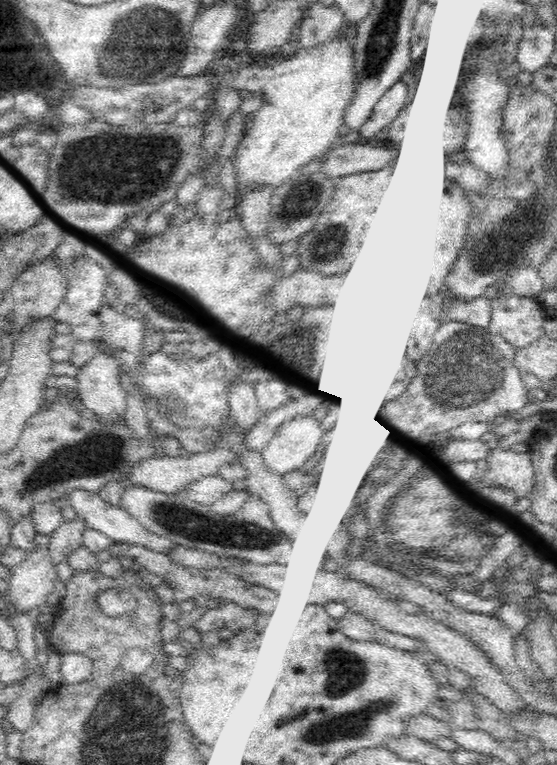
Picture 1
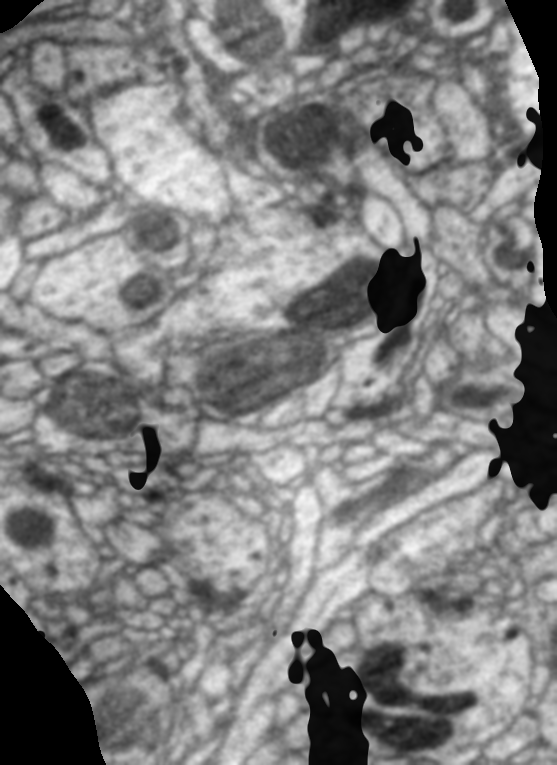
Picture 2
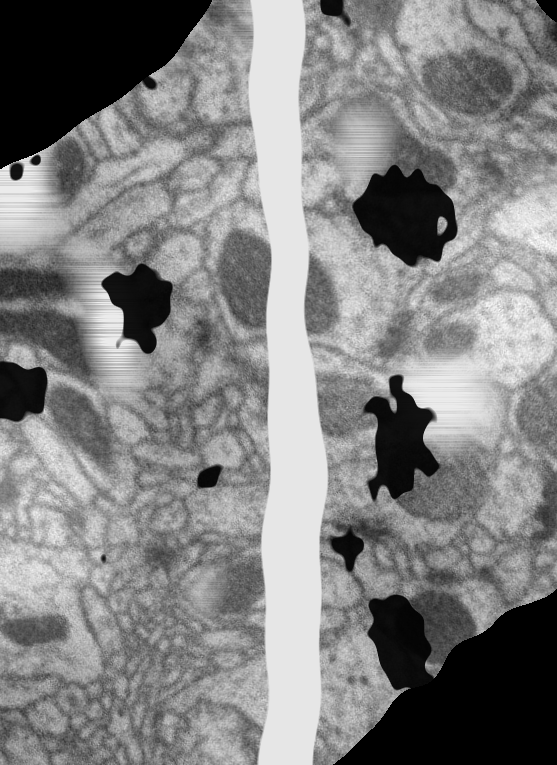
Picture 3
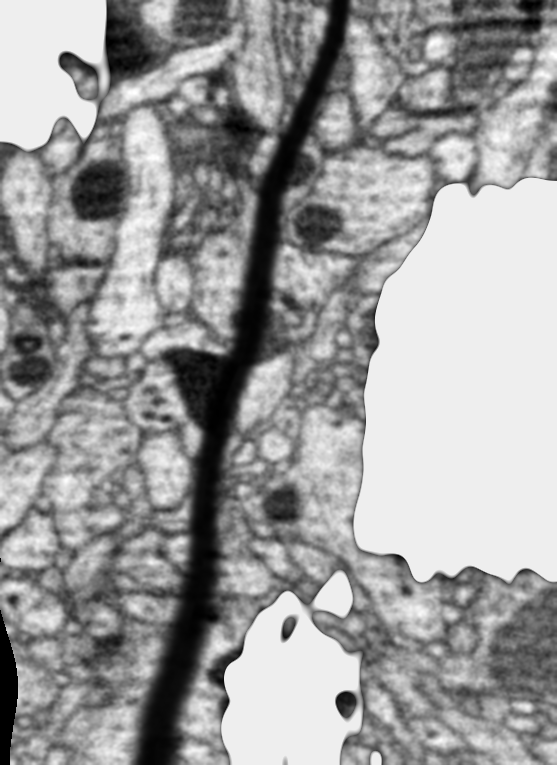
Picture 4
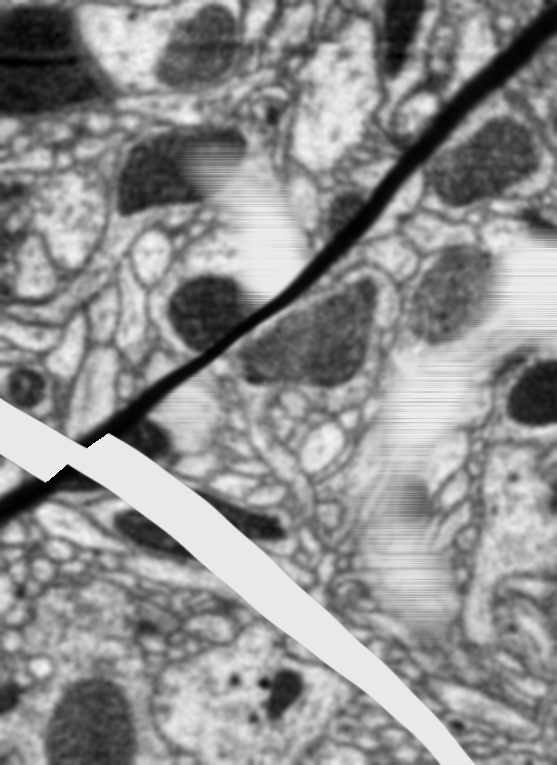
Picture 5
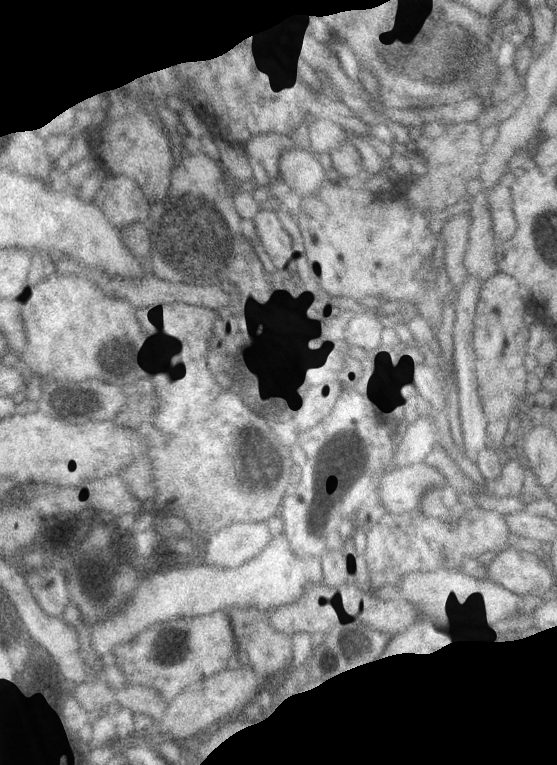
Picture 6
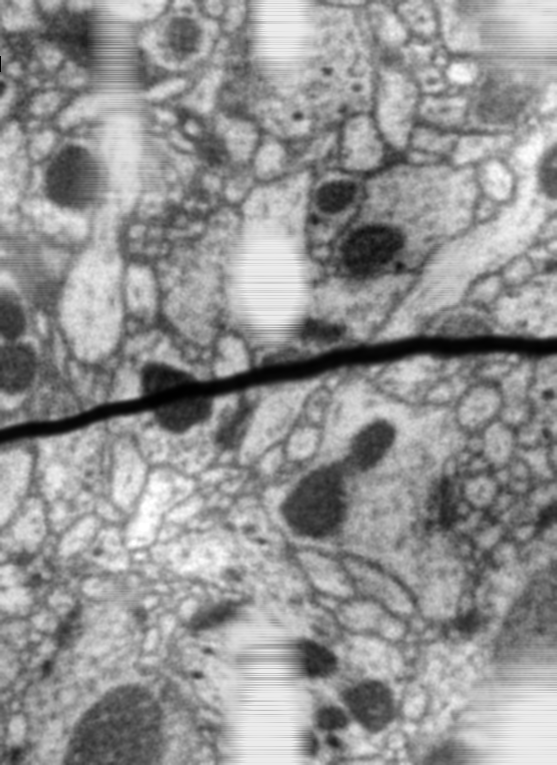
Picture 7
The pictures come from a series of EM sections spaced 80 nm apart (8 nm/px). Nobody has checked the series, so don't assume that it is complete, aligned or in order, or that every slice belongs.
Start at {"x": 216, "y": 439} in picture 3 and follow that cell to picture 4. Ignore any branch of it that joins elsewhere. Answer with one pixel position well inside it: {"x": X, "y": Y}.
{"x": 275, "y": 446}

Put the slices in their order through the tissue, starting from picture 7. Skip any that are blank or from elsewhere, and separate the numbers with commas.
7, 4, 6, 2, 1, 5, 3

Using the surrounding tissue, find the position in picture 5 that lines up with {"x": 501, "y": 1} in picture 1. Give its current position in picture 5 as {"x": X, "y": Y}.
{"x": 479, "y": 11}

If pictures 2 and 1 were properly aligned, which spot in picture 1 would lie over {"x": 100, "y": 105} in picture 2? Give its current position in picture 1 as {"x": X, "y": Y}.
{"x": 325, "y": 62}

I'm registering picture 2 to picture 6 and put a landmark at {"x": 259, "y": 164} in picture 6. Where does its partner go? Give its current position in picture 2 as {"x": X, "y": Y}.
{"x": 85, "y": 494}

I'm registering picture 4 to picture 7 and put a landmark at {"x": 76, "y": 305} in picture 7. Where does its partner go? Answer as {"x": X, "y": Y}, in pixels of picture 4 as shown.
{"x": 102, "y": 314}

